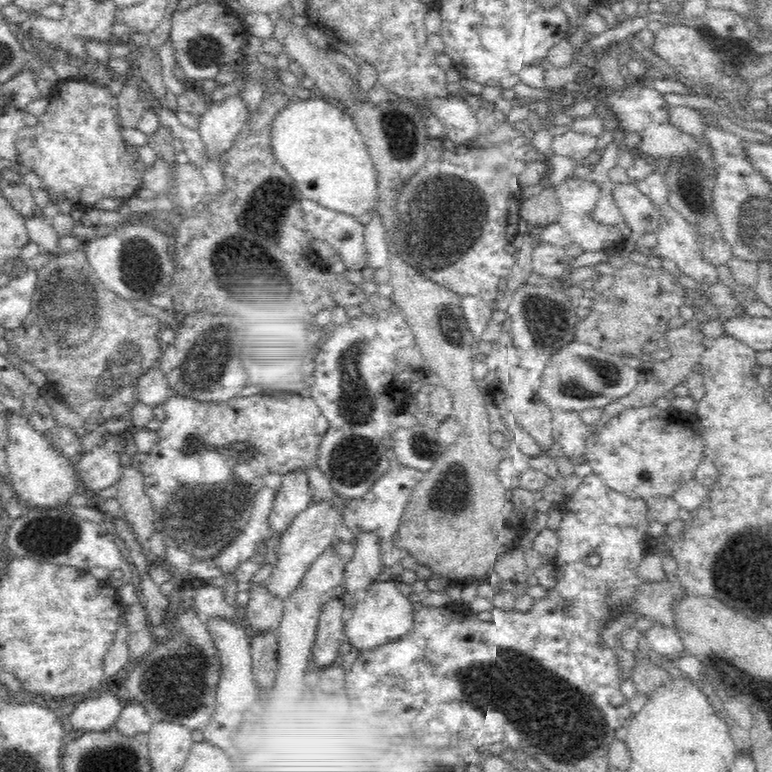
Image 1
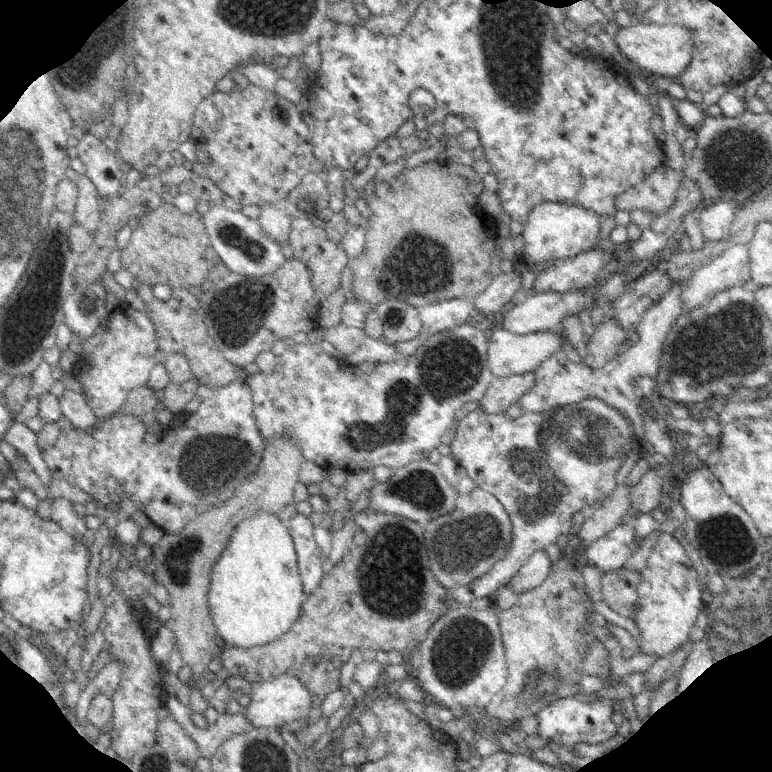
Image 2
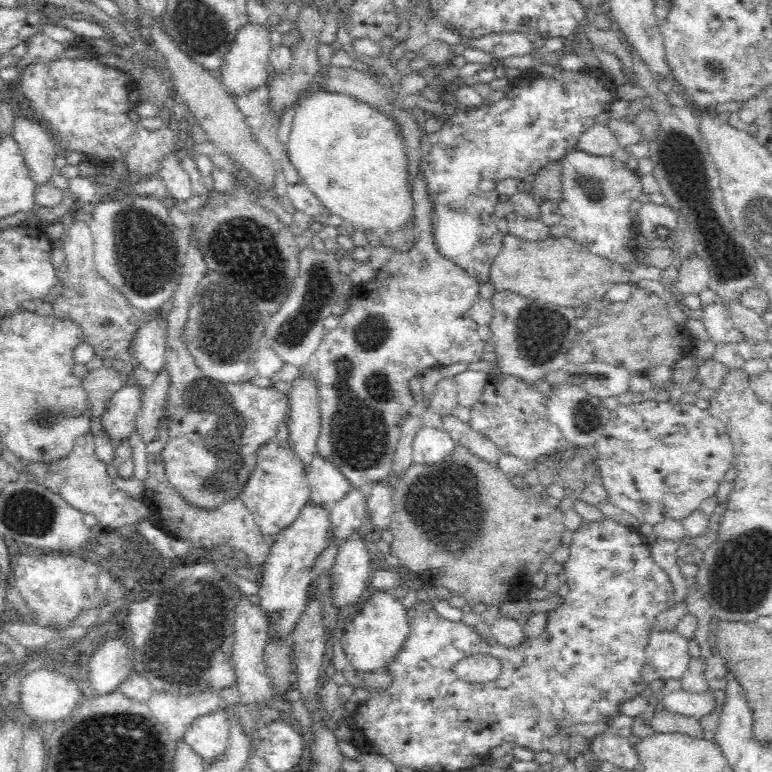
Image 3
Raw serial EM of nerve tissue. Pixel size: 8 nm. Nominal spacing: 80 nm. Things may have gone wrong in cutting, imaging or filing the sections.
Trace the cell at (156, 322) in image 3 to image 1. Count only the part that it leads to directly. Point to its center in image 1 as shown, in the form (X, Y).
(153, 392)

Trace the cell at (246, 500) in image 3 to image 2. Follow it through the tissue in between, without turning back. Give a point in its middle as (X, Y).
(560, 380)

